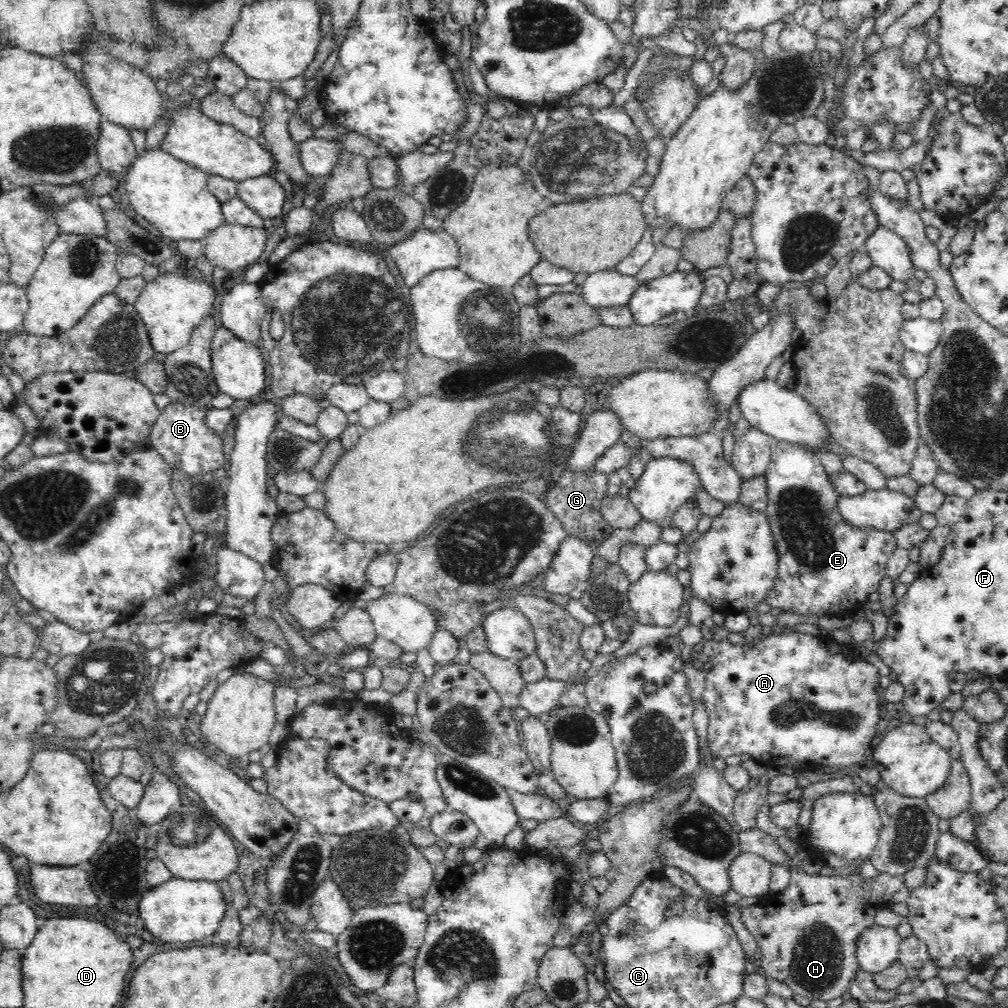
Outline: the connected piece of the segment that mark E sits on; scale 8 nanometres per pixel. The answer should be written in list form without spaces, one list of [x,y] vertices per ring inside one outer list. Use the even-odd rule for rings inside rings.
[[[778,441],[778,446],[774,449],[772,455],[772,462],[768,467],[768,470],[765,472],[765,478],[768,483],[768,502],[767,510],[765,511],[766,517],[768,518],[769,526],[773,532],[774,541],[776,544],[776,549],[779,557],[779,567],[777,570],[776,578],[773,582],[773,588],[768,591],[768,594],[765,596],[765,602],[770,604],[771,608],[780,608],[780,610],[785,610],[786,613],[795,612],[796,614],[801,614],[804,616],[843,616],[844,614],[853,614],[857,610],[864,608],[865,604],[868,602],[868,596],[872,592],[876,592],[880,588],[880,582],[884,580],[887,576],[886,568],[892,554],[895,554],[895,551],[899,547],[896,535],[892,532],[878,530],[872,526],[864,526],[862,528],[858,526],[853,526],[848,523],[840,513],[839,505],[842,498],[842,494],[837,491],[837,487],[833,482],[832,474],[824,470],[822,466],[822,460],[816,456],[816,454],[809,450],[808,448],[793,445],[789,442]]]

